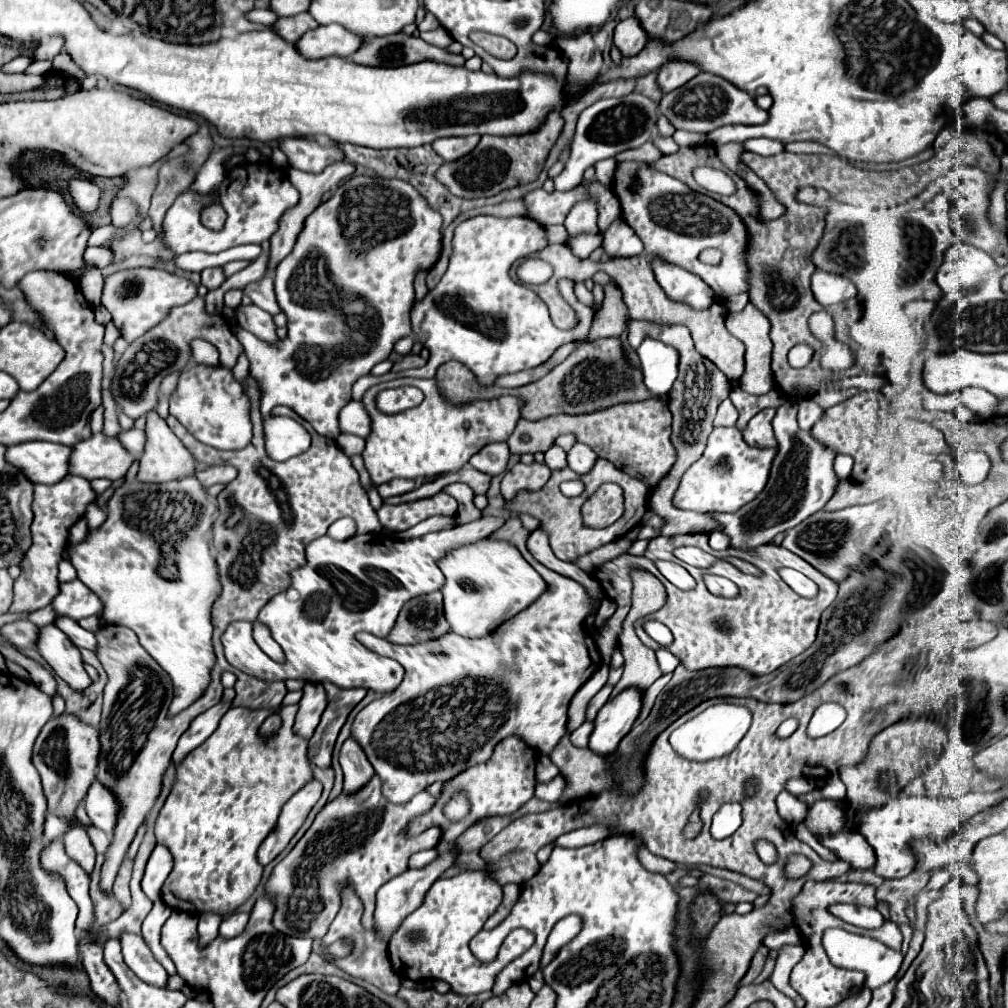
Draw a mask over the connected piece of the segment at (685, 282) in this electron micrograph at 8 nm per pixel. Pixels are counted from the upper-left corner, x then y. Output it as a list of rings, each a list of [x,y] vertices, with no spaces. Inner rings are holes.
[[[659,257],[651,259],[651,267],[657,283],[671,299],[683,301],[693,309],[707,309],[715,301],[713,289],[695,273],[679,269],[677,265],[667,263]]]

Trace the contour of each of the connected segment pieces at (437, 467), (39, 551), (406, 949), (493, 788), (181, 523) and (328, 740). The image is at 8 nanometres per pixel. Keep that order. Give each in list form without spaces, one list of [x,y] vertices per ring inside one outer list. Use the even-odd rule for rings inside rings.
[[[409,377],[371,387],[365,393],[363,403],[369,409],[369,415],[373,421],[373,429],[371,429],[371,435],[367,437],[367,445],[363,451],[363,461],[375,487],[397,477],[403,477],[403,479],[435,477],[435,475],[461,469],[485,445],[509,439],[517,421],[521,419],[521,405],[523,405],[519,397],[503,395],[491,401],[475,401],[463,407],[453,407],[437,391],[435,379],[409,379]],[[401,385],[419,387],[425,395],[423,403],[419,407],[407,409],[397,415],[381,413],[375,405],[377,393],[383,389],[401,387]]]
[[[69,475],[61,483],[55,485],[35,485],[35,501],[33,501],[33,545],[21,561],[23,573],[15,581],[15,599],[9,607],[9,613],[33,613],[51,605],[53,597],[57,595],[59,581],[57,581],[57,565],[61,561],[61,553],[67,543],[69,529],[75,521],[85,515],[87,505],[97,501],[97,493],[91,487],[91,481],[85,477]]]
[[[483,871],[459,873],[455,877],[441,877],[427,891],[427,897],[419,909],[415,909],[391,935],[389,939],[389,959],[393,971],[399,977],[407,977],[413,981],[427,979],[443,979],[451,985],[451,991],[459,995],[475,995],[483,991],[491,991],[497,973],[523,951],[533,945],[533,935],[525,929],[511,931],[505,939],[505,949],[501,947],[499,955],[491,963],[481,963],[471,951],[469,941],[475,933],[481,931],[483,923],[489,915],[495,913],[497,905],[501,905],[503,891],[501,887],[487,877]],[[411,933],[419,933],[419,939],[411,939]]]
[[[509,737],[509,739],[501,741],[499,747],[495,749],[493,757],[487,763],[469,767],[465,773],[459,773],[457,777],[453,777],[449,781],[449,785],[443,789],[441,797],[437,799],[437,805],[429,813],[425,813],[425,815],[417,817],[415,821],[411,821],[409,833],[417,835],[417,833],[425,831],[427,827],[437,825],[437,827],[443,829],[443,839],[445,841],[455,841],[459,837],[459,833],[463,833],[477,819],[491,817],[491,815],[509,815],[509,813],[517,811],[523,803],[527,803],[533,797],[533,789],[535,789],[535,763],[539,761],[539,753],[535,749],[531,749],[529,745],[525,745],[525,743],[523,743],[523,749],[521,749],[521,743],[523,741],[517,739],[517,737]],[[457,791],[465,793],[465,797],[471,803],[471,809],[469,809],[469,815],[465,819],[453,823],[443,815],[443,807]]]
[[[187,477],[181,481],[169,481],[169,483],[123,483],[111,497],[109,501],[109,511],[107,511],[107,525],[103,525],[97,531],[91,531],[87,535],[87,539],[75,547],[71,547],[71,565],[77,569],[77,577],[95,593],[99,595],[99,599],[105,605],[103,617],[107,623],[113,625],[125,625],[129,629],[133,629],[139,637],[139,643],[143,645],[143,649],[161,665],[161,669],[165,669],[171,677],[173,683],[173,701],[169,705],[169,717],[181,713],[181,709],[187,709],[191,705],[191,701],[195,701],[197,697],[201,697],[201,693],[209,687],[211,681],[211,669],[215,665],[215,653],[213,653],[213,645],[211,645],[211,633],[213,633],[213,625],[211,625],[211,607],[217,601],[219,593],[221,593],[221,581],[219,581],[219,571],[217,571],[217,563],[215,557],[209,551],[209,531],[213,523],[203,523],[203,517],[209,517],[209,507],[207,507],[207,491],[205,487],[195,479],[195,477]]]
[[[325,681],[323,687],[327,691],[329,705],[321,717],[321,723],[315,729],[315,735],[309,739],[309,759],[321,769],[331,767],[331,753],[335,739],[347,715],[367,693],[365,689],[341,689],[329,681]]]

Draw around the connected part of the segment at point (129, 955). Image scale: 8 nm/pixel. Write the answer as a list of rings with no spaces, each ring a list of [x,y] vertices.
[[[121,933],[121,951],[125,957],[127,967],[145,983],[153,987],[165,987],[167,985],[167,971],[155,961],[153,953],[145,945],[141,935],[133,933]]]

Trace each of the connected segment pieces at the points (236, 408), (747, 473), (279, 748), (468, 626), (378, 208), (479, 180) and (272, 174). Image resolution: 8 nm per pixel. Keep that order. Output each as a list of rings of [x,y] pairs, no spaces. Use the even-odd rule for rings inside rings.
[[[193,365],[181,371],[177,387],[169,395],[169,413],[201,443],[215,449],[243,449],[251,441],[251,401],[245,395],[241,383],[235,381],[231,369]]]
[[[715,427],[701,459],[697,459],[681,477],[673,495],[677,509],[697,513],[727,513],[737,511],[741,505],[753,501],[765,487],[775,449],[749,447],[737,427]]]
[[[287,705],[279,709],[283,719],[281,729],[269,741],[263,741],[257,731],[259,725],[271,715],[271,709],[247,709],[231,707],[213,735],[193,749],[185,761],[177,767],[177,783],[167,797],[157,823],[155,837],[157,843],[165,845],[175,857],[175,867],[167,877],[161,895],[163,901],[179,911],[205,913],[215,911],[219,915],[235,911],[243,905],[261,881],[263,867],[257,863],[257,849],[261,841],[275,829],[281,807],[307,783],[313,779],[313,771],[307,759],[307,739],[293,733],[297,705]]]
[[[483,537],[477,543],[459,545],[437,561],[445,575],[443,605],[451,631],[463,637],[483,637],[501,623],[527,609],[537,595],[545,591],[541,575],[523,559],[515,545],[503,539]]]
[[[353,175],[329,201],[321,203],[311,213],[297,237],[295,249],[277,265],[273,277],[277,301],[289,319],[287,339],[271,345],[237,324],[232,326],[233,333],[247,349],[246,356],[251,363],[249,375],[257,381],[261,391],[261,411],[285,405],[309,421],[319,435],[333,441],[339,437],[337,417],[351,401],[353,383],[359,377],[369,375],[377,363],[385,361],[399,339],[407,335],[413,337],[409,317],[415,303],[413,281],[419,271],[429,271],[439,259],[441,225],[443,217],[427,205],[425,197],[421,197],[413,185],[401,179],[379,181],[363,175]],[[309,347],[317,347],[317,361],[307,359],[307,351],[313,351]]]
[[[551,111],[547,121],[535,133],[527,133],[523,137],[493,137],[483,135],[477,147],[457,161],[447,161],[437,169],[437,181],[441,181],[449,193],[465,199],[491,197],[501,193],[503,189],[511,189],[517,185],[527,185],[535,181],[545,165],[545,159],[555,145],[557,137],[563,131],[563,117],[559,111]]]
[[[241,163],[233,167],[233,171],[227,173],[225,179],[209,193],[203,195],[197,191],[185,191],[183,195],[179,195],[173,207],[167,211],[167,217],[163,221],[163,235],[159,239],[175,255],[187,251],[219,253],[229,247],[237,247],[245,243],[263,243],[277,231],[279,217],[297,203],[299,203],[299,193],[291,185],[287,173],[283,173],[279,167],[271,165],[271,171],[267,171],[265,165]],[[213,203],[221,203],[229,215],[227,217],[229,221],[221,231],[211,231],[201,223],[201,209]]]

